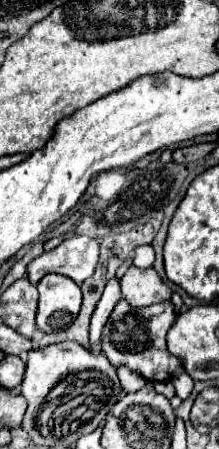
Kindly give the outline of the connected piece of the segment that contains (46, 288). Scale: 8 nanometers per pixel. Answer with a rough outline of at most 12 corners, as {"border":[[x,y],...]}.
{"border":[[65,275],[39,283],[37,327],[61,331],[75,321],[81,289]]}

